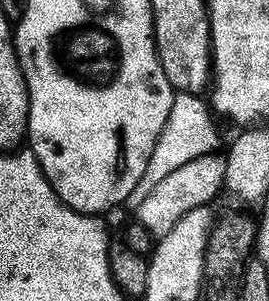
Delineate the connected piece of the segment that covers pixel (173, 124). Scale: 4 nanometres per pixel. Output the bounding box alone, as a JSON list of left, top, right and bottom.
[127,92,218,210]

